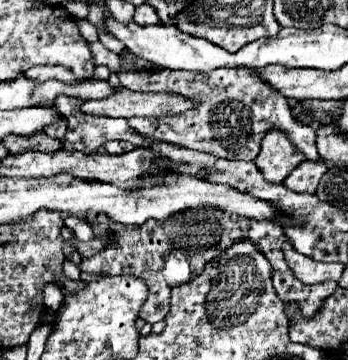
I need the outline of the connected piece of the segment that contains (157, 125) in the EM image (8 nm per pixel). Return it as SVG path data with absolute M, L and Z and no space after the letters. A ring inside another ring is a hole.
M79 20L79 32L83 32L83 38L91 44L95 66L107 66L111 72L115 72L123 88L139 90L139 92L169 92L195 102L195 108L189 108L187 112L167 118L129 118L129 126L147 140L167 142L197 152L207 152L213 154L215 158L225 158L225 160L255 160L267 130L281 128L293 140L297 150L305 154L307 160L319 160L315 146L315 128L295 122L287 98L281 96L263 80L259 80L259 76L255 76L253 70L219 68L207 74L187 72L187 70L125 72L121 68L121 58L99 42L97 28L89 20Z

